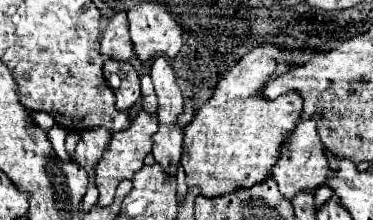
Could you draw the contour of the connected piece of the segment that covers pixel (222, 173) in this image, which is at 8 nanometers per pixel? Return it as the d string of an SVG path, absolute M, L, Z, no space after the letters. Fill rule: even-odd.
M264 42L244 54L230 70L214 86L214 96L206 100L206 104L196 112L194 120L184 128L184 152L182 152L182 166L186 172L186 184L198 186L200 194L204 196L222 196L234 192L236 188L250 188L256 182L264 180L272 166L280 156L280 144L284 142L286 134L294 128L302 114L302 96L300 92L286 92L276 100L268 100L262 96L262 90L268 80L278 78L282 72L290 70L290 48L276 46Z

